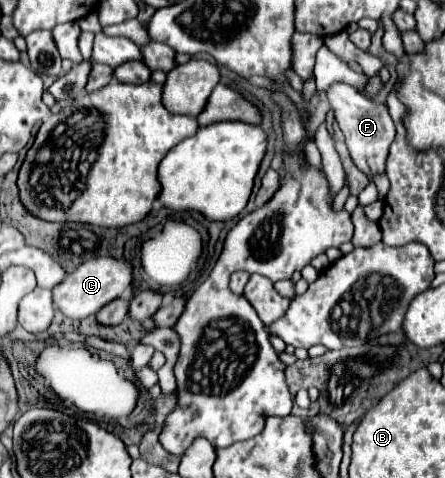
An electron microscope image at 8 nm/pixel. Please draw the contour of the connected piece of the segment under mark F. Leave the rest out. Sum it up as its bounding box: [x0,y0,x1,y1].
[327,83,395,179]

